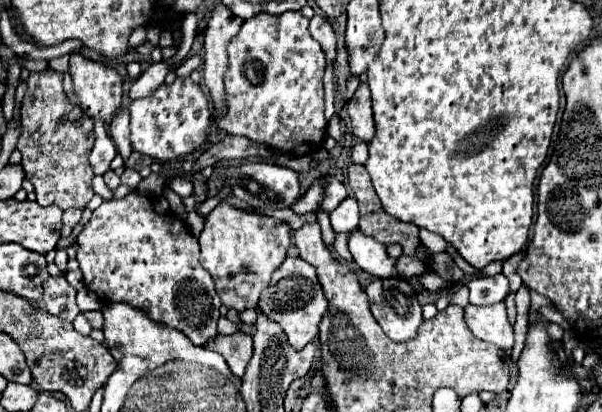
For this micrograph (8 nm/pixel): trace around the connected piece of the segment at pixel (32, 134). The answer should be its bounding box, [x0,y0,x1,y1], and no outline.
[17,68,93,210]

